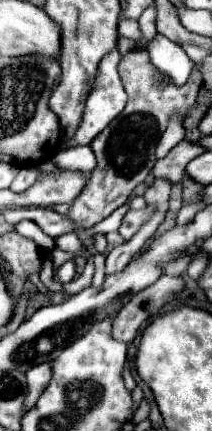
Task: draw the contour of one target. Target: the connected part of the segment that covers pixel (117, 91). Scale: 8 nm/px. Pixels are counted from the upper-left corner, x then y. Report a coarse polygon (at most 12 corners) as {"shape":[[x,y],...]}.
{"shape":[[119,51],[99,65],[83,123],[67,147],[89,145],[123,109]]}

